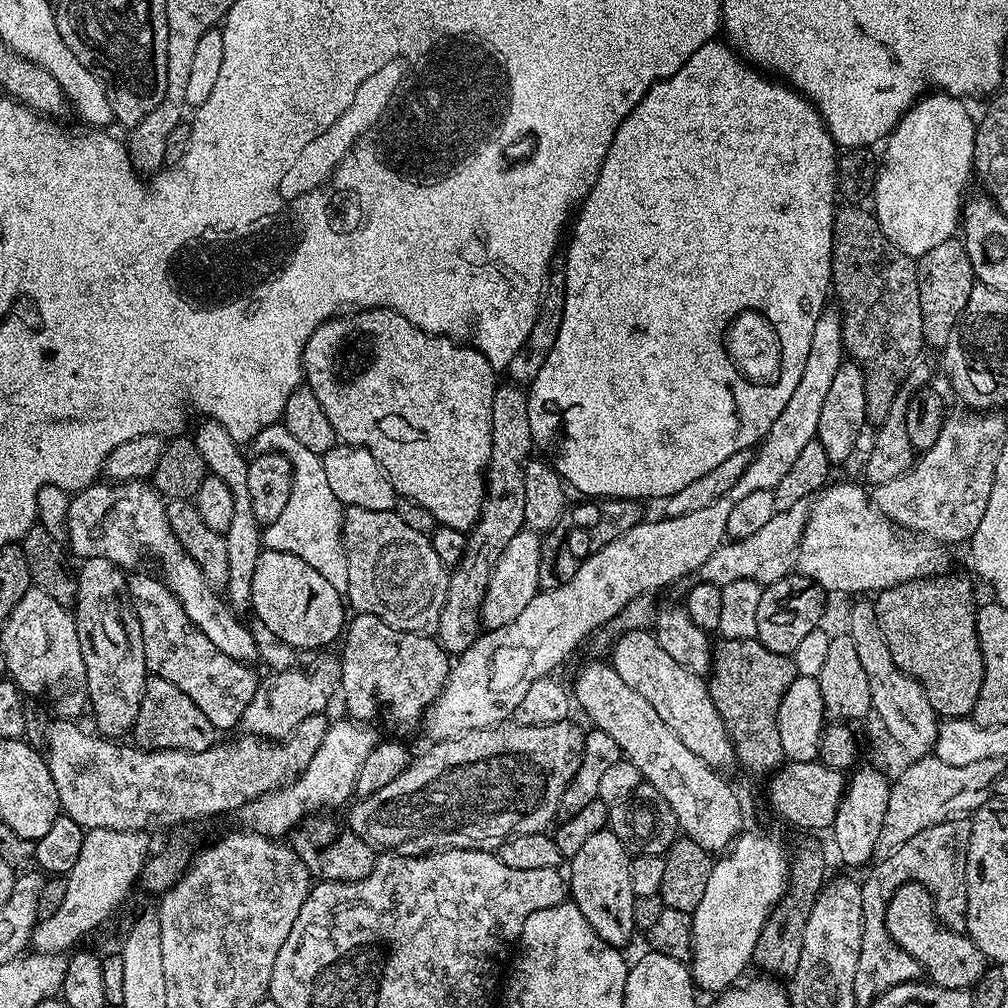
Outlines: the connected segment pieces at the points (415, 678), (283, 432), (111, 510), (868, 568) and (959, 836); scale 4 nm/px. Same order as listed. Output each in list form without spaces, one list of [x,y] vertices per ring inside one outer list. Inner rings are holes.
[[[356,612],[347,621],[342,633],[344,653],[338,656],[340,661],[339,691],[344,692],[344,704],[348,707],[347,715],[361,722],[372,722],[375,716],[384,715],[388,724],[396,728],[412,728],[421,723],[428,707],[440,697],[444,683],[450,671],[450,656],[440,645],[439,639],[419,632],[403,632],[394,626],[386,626],[382,618],[374,614]]]
[[[283,422],[266,426],[250,441],[253,453],[281,452],[290,462],[294,470],[294,486],[290,490],[290,502],[282,510],[279,518],[263,529],[264,548],[278,550],[286,554],[294,554],[307,562],[342,594],[348,590],[348,570],[344,553],[344,510],[345,505],[334,498],[334,490],[330,490],[330,481],[326,479],[326,470],[321,453],[302,446],[290,430],[286,430]]]
[[[143,480],[97,482],[69,499],[67,547],[71,555],[80,556],[81,561],[106,558],[122,570],[135,569],[135,564],[149,552],[160,563],[159,575],[180,599],[182,610],[186,610],[186,618],[190,618],[196,628],[202,630],[202,634],[206,634],[206,638],[210,638],[218,650],[222,650],[222,654],[230,654],[230,658],[243,664],[255,665],[260,655],[251,629],[240,625],[236,617],[239,615],[232,605],[210,586],[210,582],[206,582],[202,570],[198,570],[198,564],[186,554],[186,550],[182,550],[174,538],[174,532],[170,530],[167,509],[164,497],[151,483]]]
[[[834,484],[825,487],[811,505],[800,549],[796,555],[796,568],[799,575],[810,578],[815,584],[821,584],[828,594],[832,592],[879,594],[902,582],[926,580],[930,576],[939,576],[949,571],[949,549],[945,545],[935,540],[917,538],[913,533],[898,528],[893,520],[887,520],[876,509],[869,493],[863,492],[858,485]]]
[[[957,818],[947,820],[941,824],[930,826],[922,830],[922,834],[914,834],[905,844],[900,844],[894,854],[890,854],[885,860],[871,865],[872,873],[860,884],[862,894],[862,914],[864,915],[864,925],[862,926],[862,942],[860,943],[860,957],[858,958],[858,970],[856,971],[856,1003],[860,1006],[871,1005],[873,1000],[877,1000],[883,992],[890,990],[899,984],[911,984],[919,981],[922,976],[920,963],[906,950],[902,950],[890,938],[886,930],[884,915],[888,900],[898,890],[898,886],[903,884],[921,884],[933,898],[936,905],[936,919],[945,928],[960,930],[965,927],[968,915],[968,895],[966,894],[966,854],[970,846],[970,830],[972,829],[971,819]]]

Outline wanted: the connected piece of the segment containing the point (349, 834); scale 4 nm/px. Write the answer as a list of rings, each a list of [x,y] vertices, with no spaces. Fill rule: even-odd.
[[[313,814],[301,820],[290,833],[290,846],[298,854],[298,858],[302,858],[302,862],[313,878],[333,880],[334,882],[359,882],[364,880],[366,874],[370,874],[370,870],[374,870],[378,859],[377,849],[362,838],[358,838],[358,834],[354,834],[354,830],[350,830],[347,823],[340,821],[339,824],[336,820],[323,820],[322,817],[323,815]]]

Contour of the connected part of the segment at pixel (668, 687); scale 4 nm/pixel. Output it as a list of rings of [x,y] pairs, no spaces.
[[[651,631],[626,632],[617,640],[620,641],[613,646],[610,657],[612,669],[618,674],[618,678],[622,678],[622,682],[626,682],[626,686],[630,686],[630,690],[638,690],[638,694],[642,694],[642,698],[646,698],[646,702],[650,702],[650,706],[658,710],[658,718],[662,718],[662,722],[666,722],[666,726],[670,726],[670,730],[674,730],[674,734],[682,738],[682,746],[686,746],[686,750],[694,750],[694,754],[698,754],[698,758],[706,761],[711,768],[724,770],[728,763],[733,763],[732,740],[722,722],[722,714],[718,714],[718,709],[710,698],[705,677],[686,670],[686,666],[678,666],[678,662],[674,662],[674,658],[670,658],[670,654],[666,654],[666,650],[658,646]]]

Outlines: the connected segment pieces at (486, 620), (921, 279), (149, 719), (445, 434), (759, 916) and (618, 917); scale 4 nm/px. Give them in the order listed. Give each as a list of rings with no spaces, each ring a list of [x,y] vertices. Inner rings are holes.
[[[526,527],[520,529],[510,542],[506,542],[506,550],[498,558],[494,570],[490,574],[490,582],[486,586],[484,601],[480,607],[480,622],[485,629],[491,630],[510,626],[526,606],[530,606],[530,598],[541,591],[538,582],[538,562],[542,562],[542,536]]]
[[[953,238],[938,242],[934,250],[926,250],[916,260],[918,278],[918,302],[922,306],[922,334],[924,343],[930,349],[943,350],[950,342],[950,334],[956,328],[958,318],[970,298],[970,290],[977,284],[976,275],[970,266],[970,258],[964,249],[964,241]]]
[[[149,675],[144,681],[144,693],[142,694],[142,706],[138,706],[138,718],[134,722],[130,733],[134,738],[135,747],[143,748],[149,752],[154,750],[190,750],[201,752],[217,743],[218,730],[194,706],[194,702],[174,682],[166,682],[166,678],[158,678]]]
[[[366,308],[357,310],[351,314],[341,314],[335,318],[325,319],[324,323],[318,326],[318,330],[314,330],[314,334],[310,334],[310,338],[304,347],[304,380],[306,381],[306,387],[312,391],[314,398],[318,398],[318,402],[322,402],[322,410],[326,410],[326,418],[330,418],[330,426],[334,426],[337,437],[339,437],[345,445],[354,448],[364,448],[370,454],[374,454],[374,458],[384,467],[384,473],[390,478],[390,482],[394,486],[397,497],[413,500],[418,506],[430,510],[430,514],[436,519],[437,525],[453,528],[465,534],[472,531],[472,527],[475,526],[476,519],[479,518],[480,511],[484,505],[484,497],[486,495],[486,473],[489,465],[488,459],[490,458],[490,442],[492,441],[492,399],[498,387],[498,379],[496,380],[496,376],[498,376],[497,369],[490,366],[490,362],[476,347],[467,347],[468,348],[463,348],[460,342],[447,336],[431,336],[429,332],[424,332],[418,325],[410,323],[402,314],[391,312],[388,308]]]
[[[747,832],[737,836],[732,841],[732,847],[713,863],[710,880],[706,890],[703,891],[702,902],[699,902],[697,908],[690,913],[692,918],[690,967],[693,981],[701,993],[719,994],[733,987],[741,979],[739,976],[752,964],[754,946],[758,942],[758,934],[762,934],[762,926],[770,918],[776,903],[784,899],[784,892],[788,889],[789,849],[784,849],[782,841],[775,840],[764,832]]]
[[[611,830],[593,834],[584,845],[578,849],[578,854],[570,858],[572,864],[566,871],[566,884],[570,889],[571,903],[582,910],[582,918],[590,922],[590,926],[606,943],[614,948],[623,949],[624,943],[638,932],[634,922],[634,902],[636,895],[630,886],[630,866],[632,856],[618,842]]]

